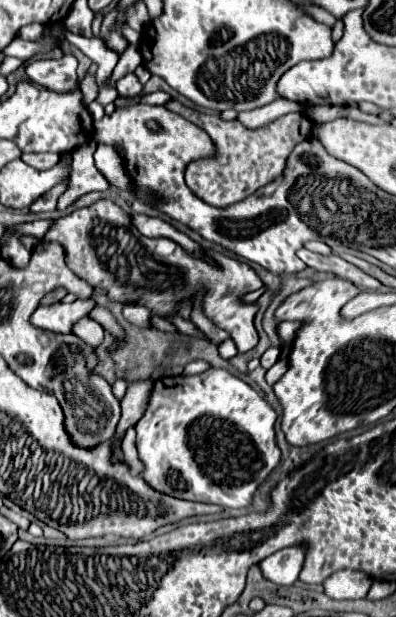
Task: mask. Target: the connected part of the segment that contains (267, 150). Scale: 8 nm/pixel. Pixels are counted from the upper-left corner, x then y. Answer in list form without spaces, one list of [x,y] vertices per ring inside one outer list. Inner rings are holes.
[[[170,100],[164,106],[176,114],[184,116],[186,120],[194,122],[196,126],[204,128],[208,132],[208,136],[214,140],[216,152],[218,152],[216,160],[220,164],[190,164],[186,170],[186,184],[198,198],[202,198],[206,204],[216,206],[216,208],[226,208],[236,202],[242,202],[244,198],[254,194],[258,188],[262,188],[268,182],[274,182],[278,176],[282,176],[290,152],[294,150],[294,146],[298,142],[306,140],[310,134],[308,126],[304,126],[306,118],[302,116],[302,112],[286,114],[258,130],[250,130],[250,128],[244,128],[238,120],[226,122],[218,114],[216,116],[198,114],[196,110],[186,108],[178,100]]]

